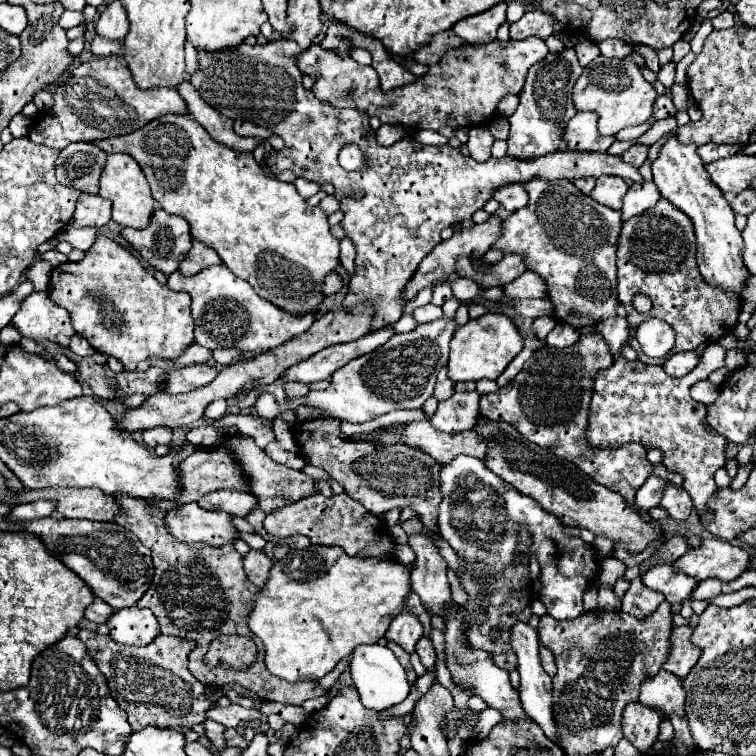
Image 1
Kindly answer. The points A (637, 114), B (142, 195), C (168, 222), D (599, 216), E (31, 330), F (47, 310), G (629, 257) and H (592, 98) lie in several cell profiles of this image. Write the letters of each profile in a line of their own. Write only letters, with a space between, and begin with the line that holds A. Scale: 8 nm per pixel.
A H
B
C
D
E F
G

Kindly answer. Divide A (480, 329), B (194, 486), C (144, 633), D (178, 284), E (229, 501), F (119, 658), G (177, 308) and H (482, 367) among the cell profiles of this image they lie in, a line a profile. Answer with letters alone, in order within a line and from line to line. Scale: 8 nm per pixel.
A H
B
C
D
E
F
G

